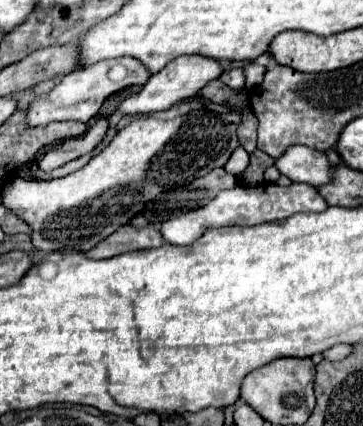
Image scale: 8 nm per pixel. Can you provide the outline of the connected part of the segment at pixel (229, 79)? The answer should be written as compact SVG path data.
M231 69L231 71L225 71L219 79L221 79L227 87L231 87L231 89L243 89L243 87L245 87L243 69Z

